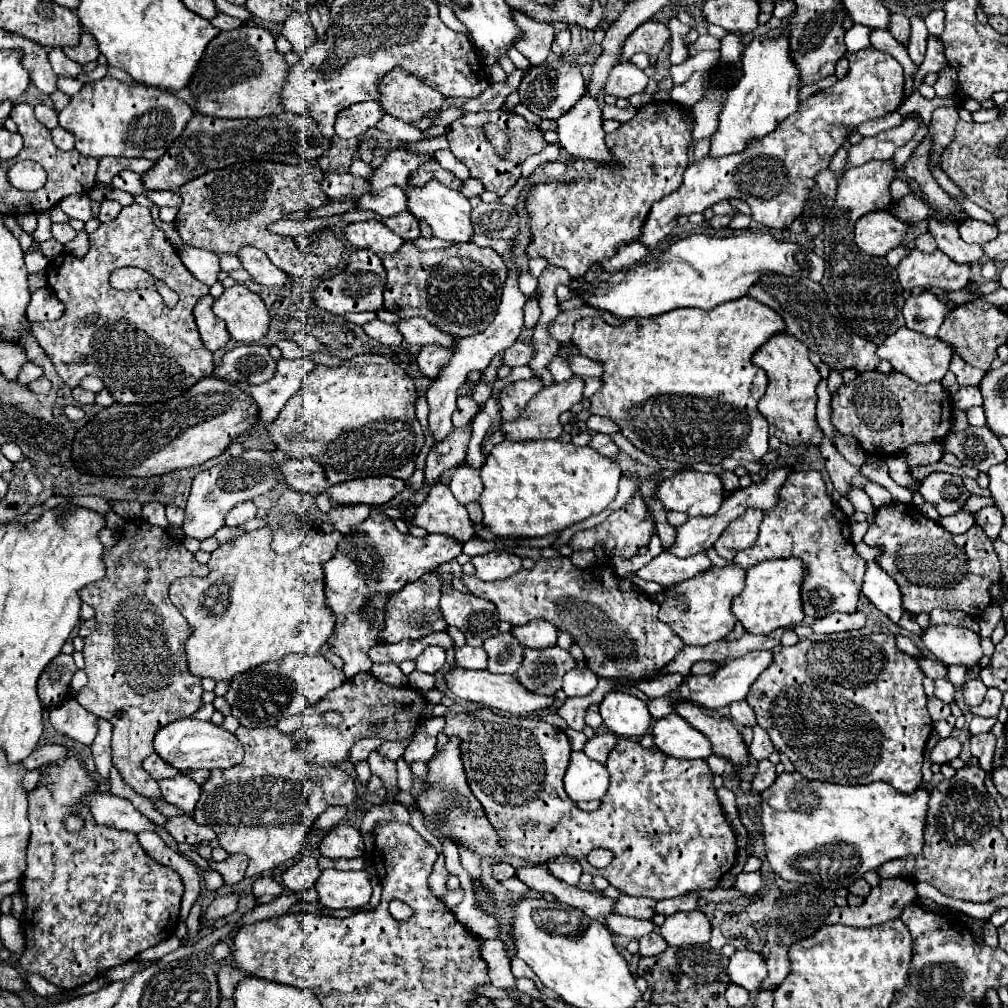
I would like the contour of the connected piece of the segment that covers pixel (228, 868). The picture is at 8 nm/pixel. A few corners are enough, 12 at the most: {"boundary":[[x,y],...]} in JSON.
{"boundary":[[233,854],[225,862],[211,862],[225,884],[243,880],[247,856]]}

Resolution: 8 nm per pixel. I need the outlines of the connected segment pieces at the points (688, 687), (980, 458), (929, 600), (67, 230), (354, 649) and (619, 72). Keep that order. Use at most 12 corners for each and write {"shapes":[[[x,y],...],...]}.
{"shapes":[[[771,650],[727,658],[707,676],[687,674],[677,690],[651,698],[655,720],[681,702],[719,710],[743,700],[769,666]],[[987,426],[949,432],[943,450],[987,472],[1007,458]],[[911,504],[875,512],[863,542],[903,610],[993,604],[1003,580],[979,526],[953,536]],[[53,224],[53,238],[67,244],[77,236],[69,224]],[[375,512],[323,564],[333,652],[369,672],[383,604],[461,554],[447,534],[401,534]],[[629,62],[609,72],[605,92],[629,98],[647,88],[649,78]]]}

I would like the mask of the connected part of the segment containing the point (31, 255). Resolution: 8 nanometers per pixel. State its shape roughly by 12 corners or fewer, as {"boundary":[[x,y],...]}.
{"boundary":[[39,252],[25,254],[27,272],[45,270],[49,260]]}

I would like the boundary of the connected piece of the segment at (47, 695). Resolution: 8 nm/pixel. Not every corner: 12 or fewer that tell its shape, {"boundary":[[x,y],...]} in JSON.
{"boundary":[[59,654],[37,682],[43,706],[67,698],[77,668],[73,656]]}

